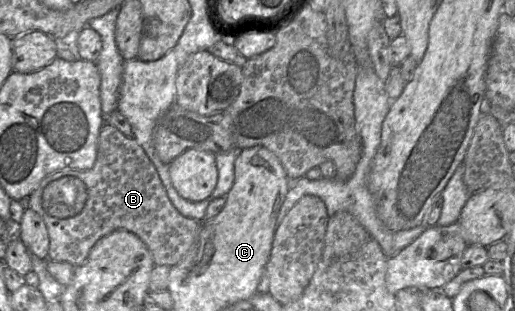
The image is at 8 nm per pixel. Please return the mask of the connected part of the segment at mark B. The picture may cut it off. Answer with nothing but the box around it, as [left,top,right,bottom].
[27,123,201,267]

